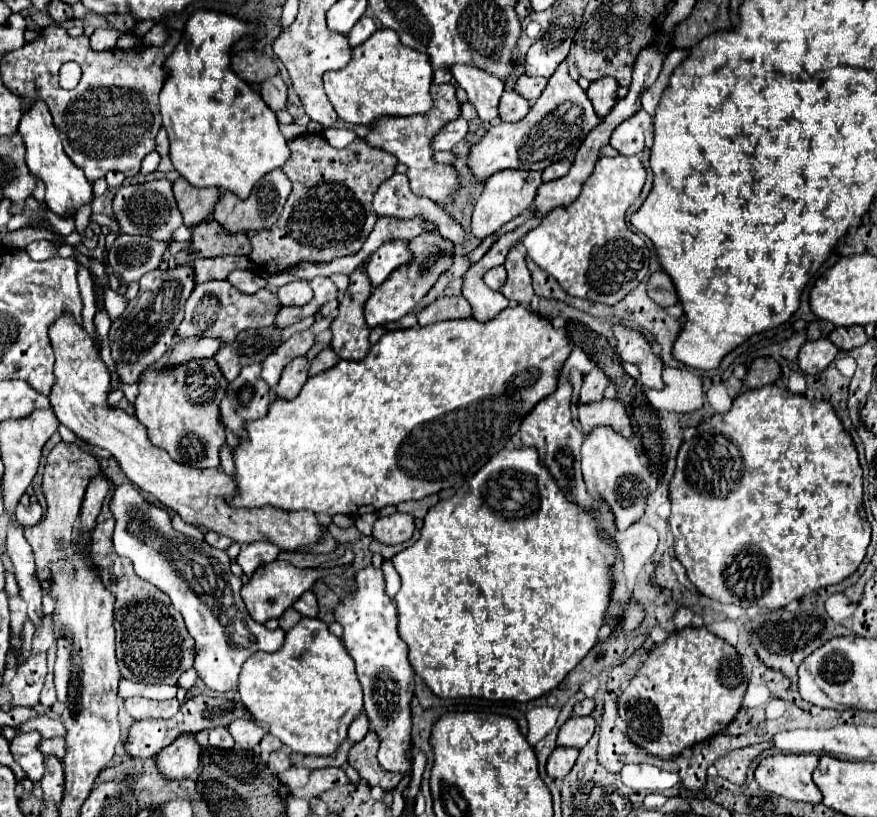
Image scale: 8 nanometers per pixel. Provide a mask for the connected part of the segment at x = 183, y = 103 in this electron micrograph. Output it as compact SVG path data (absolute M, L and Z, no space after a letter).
M198 9L194 11L182 35L180 45L166 57L166 81L160 91L162 123L170 137L170 159L174 169L196 187L220 187L246 199L254 183L276 167L282 167L290 157L288 143L278 129L278 119L268 105L264 105L260 93L240 79L230 67L230 51L238 39L260 27L260 21L242 21L226 13Z

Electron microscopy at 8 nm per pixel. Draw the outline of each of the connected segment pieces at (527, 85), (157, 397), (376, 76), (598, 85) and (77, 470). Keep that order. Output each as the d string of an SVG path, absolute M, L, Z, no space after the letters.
M522 75L522 77L518 77L518 81L514 85L514 91L520 93L530 103L534 103L540 97L540 93L542 93L544 87L546 87L546 79L544 77L528 77L528 75Z
M196 359L176 367L150 367L138 381L140 391L134 415L146 425L150 443L168 451L174 461L198 469L218 467L218 453L226 441L224 429L218 423L218 411L226 387L228 381L214 359Z
M378 29L368 41L352 47L352 59L344 69L324 75L324 89L332 107L340 119L354 125L370 125L378 115L428 113L432 107L430 85L432 65L428 55L402 45L392 29Z
M602 77L594 83L590 83L586 93L600 117L606 117L612 111L614 103L616 103L616 91L618 91L618 83L614 77Z
M60 441L50 451L50 455L46 459L46 467L44 467L44 479L42 479L46 515L38 525L24 529L24 535L26 535L28 543L32 545L32 551L36 557L36 569L38 569L36 575L42 585L48 583L48 579L50 579L50 563L56 561L56 557L58 557L58 541L66 541L66 543L70 541L72 527L78 519L86 487L88 487L90 479L96 477L100 471L102 471L100 461L76 445Z

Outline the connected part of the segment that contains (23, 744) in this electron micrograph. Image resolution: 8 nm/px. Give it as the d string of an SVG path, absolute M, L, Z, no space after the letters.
M38 731L30 733L18 733L10 741L10 751L16 759L16 763L24 769L24 773L36 783L44 775L44 755L40 753L38 745L42 741L42 735Z

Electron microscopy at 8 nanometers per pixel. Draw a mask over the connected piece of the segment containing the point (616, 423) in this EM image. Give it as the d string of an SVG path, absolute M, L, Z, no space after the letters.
M602 399L598 403L580 403L578 419L582 423L584 433L588 433L596 425L610 425L614 431L622 433L624 437L632 435L626 407L622 401L616 401L616 399Z

